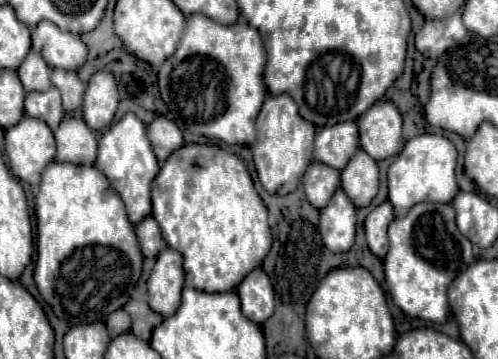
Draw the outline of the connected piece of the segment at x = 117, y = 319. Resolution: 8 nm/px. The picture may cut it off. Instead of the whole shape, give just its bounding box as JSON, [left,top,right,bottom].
[106,310,130,338]

